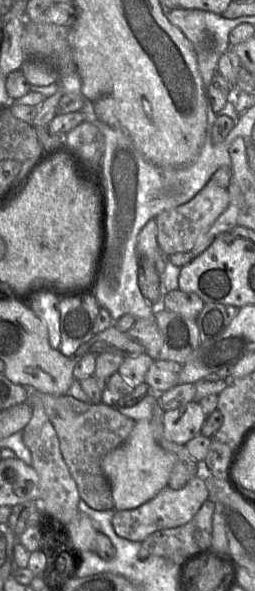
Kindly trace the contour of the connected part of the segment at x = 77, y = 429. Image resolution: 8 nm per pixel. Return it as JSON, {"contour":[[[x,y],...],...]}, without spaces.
{"contour":[[[39,392],[38,396],[57,433],[62,456],[77,485],[80,499],[97,511],[114,509],[111,486],[101,462],[107,453],[127,440],[136,421],[123,415],[115,407],[103,403],[83,402],[70,395],[56,396]]]}

